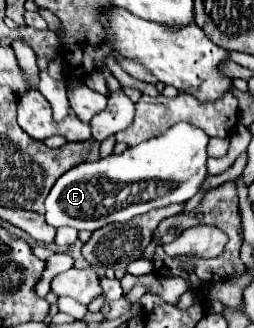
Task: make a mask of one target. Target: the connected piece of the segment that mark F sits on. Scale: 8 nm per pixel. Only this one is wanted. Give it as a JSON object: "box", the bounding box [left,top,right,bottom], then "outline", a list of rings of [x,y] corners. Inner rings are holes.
{"box":[46,122,210,232],"outline":[[[180,122],[174,124],[164,136],[156,136],[126,148],[118,156],[112,154],[108,158],[100,158],[98,162],[74,166],[68,170],[68,174],[64,174],[64,178],[60,178],[60,182],[56,182],[56,186],[52,186],[50,194],[46,196],[46,222],[54,228],[72,226],[76,230],[94,232],[106,224],[128,222],[130,218],[152,208],[182,204],[192,198],[208,178],[208,142],[210,138],[204,134],[204,130]],[[150,180],[162,180],[174,184],[174,188],[162,198],[142,200],[142,182]]]}

